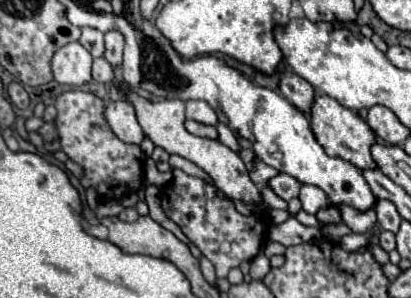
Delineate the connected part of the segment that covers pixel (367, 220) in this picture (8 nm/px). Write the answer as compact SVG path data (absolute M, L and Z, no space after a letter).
M339 205L339 213L343 223L353 231L353 233L363 233L367 229L371 229L377 223L377 213L375 213L375 205L367 211L359 211L351 205Z

